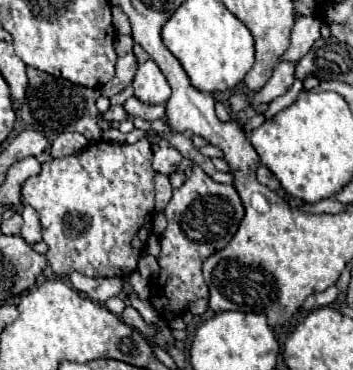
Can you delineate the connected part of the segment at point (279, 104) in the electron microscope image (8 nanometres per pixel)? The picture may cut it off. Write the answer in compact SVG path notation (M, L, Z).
M296 79L293 83L293 87L287 91L287 95L282 95L279 99L273 100L268 109L264 112L266 119L273 118L280 110L283 110L287 105L291 105L293 101L296 101L297 95L303 90L303 81Z

